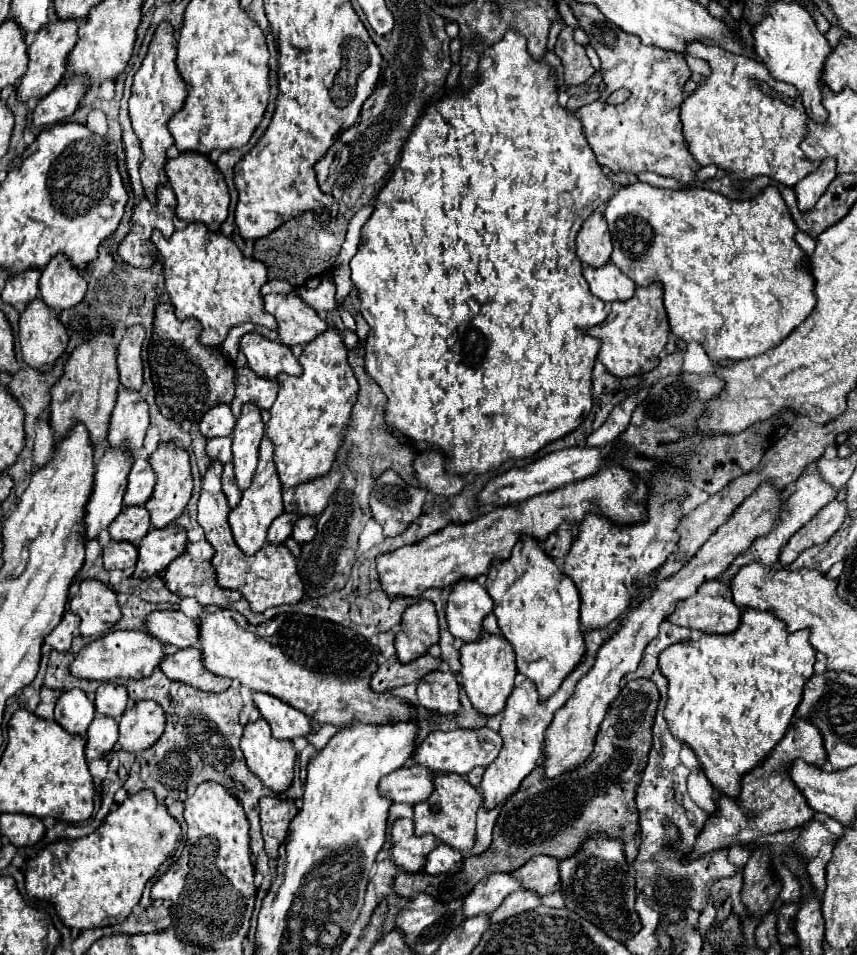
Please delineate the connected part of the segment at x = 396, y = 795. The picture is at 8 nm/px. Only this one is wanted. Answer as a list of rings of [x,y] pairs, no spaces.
[[[402,766],[400,770],[384,776],[380,780],[380,794],[390,798],[392,802],[404,802],[408,806],[414,806],[430,796],[434,790],[432,784],[432,772],[426,772],[426,768],[414,768],[414,766]]]

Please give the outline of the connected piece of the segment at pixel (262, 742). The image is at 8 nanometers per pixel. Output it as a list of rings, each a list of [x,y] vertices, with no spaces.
[[[256,720],[256,722],[248,722],[244,726],[244,736],[240,742],[240,748],[244,752],[246,764],[248,768],[266,784],[270,786],[274,792],[284,792],[294,776],[294,764],[296,764],[296,748],[292,742],[278,742],[272,734],[270,734],[270,726],[266,724],[266,720]]]

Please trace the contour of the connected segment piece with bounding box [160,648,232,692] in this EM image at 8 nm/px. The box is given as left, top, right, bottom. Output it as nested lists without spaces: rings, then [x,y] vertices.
[[[184,648],[176,654],[170,654],[160,668],[170,680],[180,680],[204,692],[224,692],[232,684],[230,678],[216,676],[204,668],[202,650],[198,648]]]

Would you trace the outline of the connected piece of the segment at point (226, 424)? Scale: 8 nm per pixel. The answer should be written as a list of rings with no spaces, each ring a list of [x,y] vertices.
[[[216,404],[206,412],[200,420],[200,432],[206,438],[216,438],[216,436],[230,436],[236,426],[236,418],[232,416],[230,404]]]

